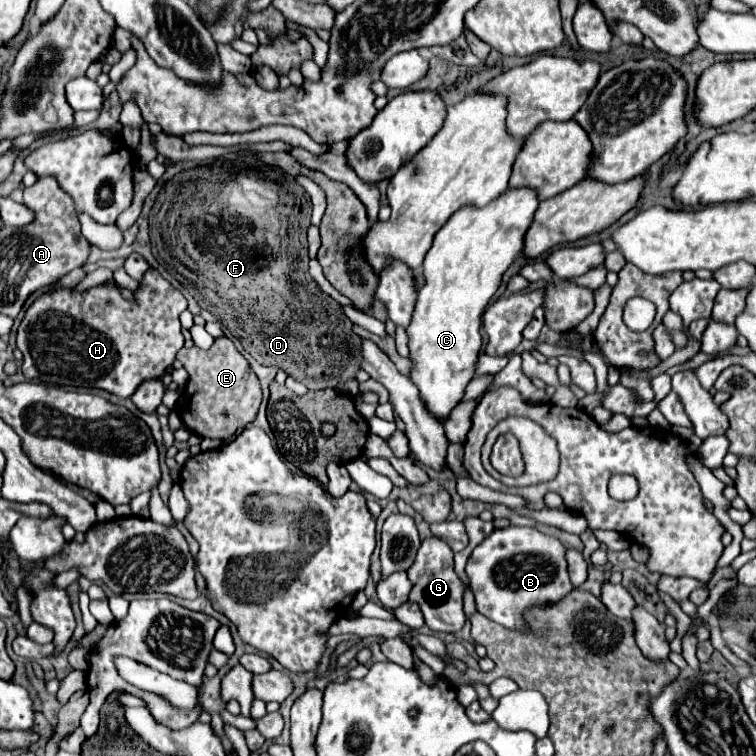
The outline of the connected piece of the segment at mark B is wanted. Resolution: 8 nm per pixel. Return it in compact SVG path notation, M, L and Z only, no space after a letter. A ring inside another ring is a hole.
M510 526L494 530L470 554L466 562L470 590L476 610L508 630L526 634L524 612L536 606L556 604L574 588L566 570L566 548L560 540L538 532L536 528Z

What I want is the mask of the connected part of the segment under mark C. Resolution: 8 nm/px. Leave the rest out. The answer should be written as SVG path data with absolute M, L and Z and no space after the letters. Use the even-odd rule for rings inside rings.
M528 188L510 190L484 208L464 206L464 210L452 214L452 218L440 228L440 232L436 232L432 248L426 252L424 266L422 266L424 288L418 292L412 324L408 326L406 332L410 338L410 358L414 360L414 370L410 374L410 380L418 386L426 408L436 418L446 418L450 414L450 410L460 402L466 384L474 378L474 366L478 360L478 350L482 346L482 336L480 336L482 312L490 302L490 298L496 294L502 282L502 274L520 254L524 234L532 222L536 208L538 208L536 192Z

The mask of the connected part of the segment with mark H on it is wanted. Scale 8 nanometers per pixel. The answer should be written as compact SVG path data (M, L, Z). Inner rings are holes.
M150 268L150 270L144 272L144 276L142 276L142 280L140 280L140 286L138 286L138 290L134 292L134 302L130 302L130 300L126 300L126 298L122 296L122 292L120 292L120 288L114 284L114 280L102 282L102 284L98 284L98 286L92 286L92 288L88 288L86 292L78 292L76 288L64 288L64 286L60 286L60 288L56 288L56 290L50 290L50 292L42 292L42 294L30 304L30 308L26 310L24 320L20 322L20 328L18 328L18 334L16 334L16 346L18 346L18 350L24 354L22 372L24 372L24 376L26 376L28 380L38 378L38 380L42 380L42 382L58 384L58 386L84 386L84 388L94 386L94 388L108 390L108 392L112 392L112 394L116 394L116 396L120 396L120 398L130 398L132 392L136 390L136 386L140 386L140 382L144 382L144 380L148 380L148 378L152 378L152 376L160 376L166 368L172 366L172 362L174 362L178 350L184 346L184 336L182 336L182 332L180 332L180 320L178 320L180 312L184 312L184 310L186 310L186 298L184 298L184 296L180 294L180 290L176 290L166 278L162 278L162 274L160 274L158 270L154 270L154 268Z

